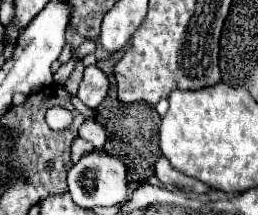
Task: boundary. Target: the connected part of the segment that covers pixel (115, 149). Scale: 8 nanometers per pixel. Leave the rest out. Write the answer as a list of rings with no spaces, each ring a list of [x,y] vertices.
[[[110,79],[110,91],[106,101],[96,109],[96,121],[102,123],[108,131],[108,141],[104,145],[104,151],[122,155],[124,163],[128,167],[128,181],[132,183],[142,183],[144,179],[154,175],[154,163],[162,155],[158,149],[158,125],[160,125],[160,115],[152,105],[146,103],[120,103],[116,95],[116,81]]]

